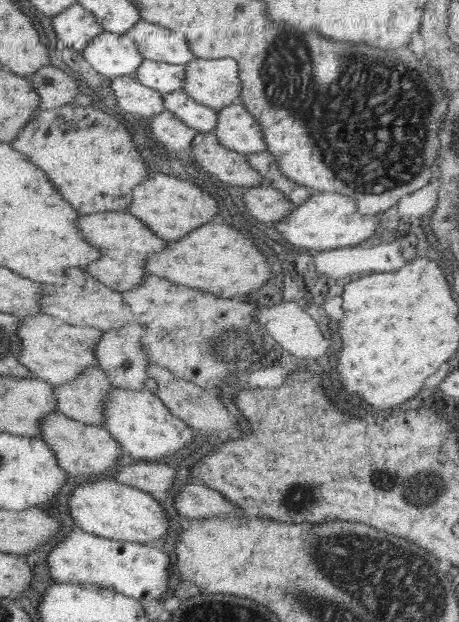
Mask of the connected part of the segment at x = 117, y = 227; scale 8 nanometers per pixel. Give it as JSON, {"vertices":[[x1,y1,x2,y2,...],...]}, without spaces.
{"vertices":[[94,213,84,215,78,219,78,229,86,237,89,246,101,253,100,261,90,263,86,267,88,273,100,275,104,279,98,279,102,285,114,291,130,291,142,283,142,277,148,275,145,272,145,259,151,253,158,253,164,249,168,242,158,239,148,227,140,225,136,217,130,213]]}

